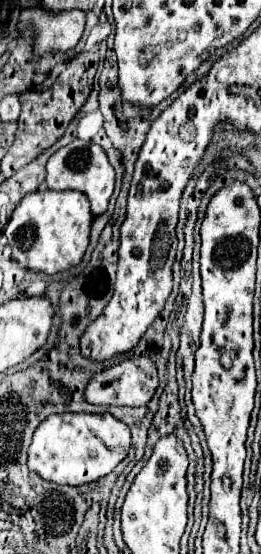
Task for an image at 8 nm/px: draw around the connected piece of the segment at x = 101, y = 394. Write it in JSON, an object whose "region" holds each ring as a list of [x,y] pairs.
{"region":[[[133,356],[123,362],[117,362],[113,366],[103,368],[91,378],[91,384],[85,390],[85,396],[91,404],[103,404],[103,406],[135,406],[135,404],[147,404],[151,396],[155,394],[155,388],[159,386],[157,366],[149,362],[145,356]]]}

